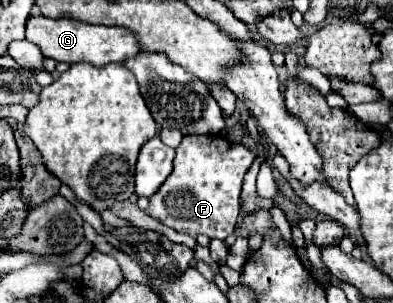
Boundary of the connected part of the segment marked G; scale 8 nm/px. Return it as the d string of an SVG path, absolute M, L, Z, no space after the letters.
M29 16L27 20L27 40L37 44L45 58L53 58L57 62L89 62L95 66L105 66L111 62L125 62L127 58L139 52L139 42L135 34L119 26L101 26L101 24L85 24L73 18L45 18L45 16Z

